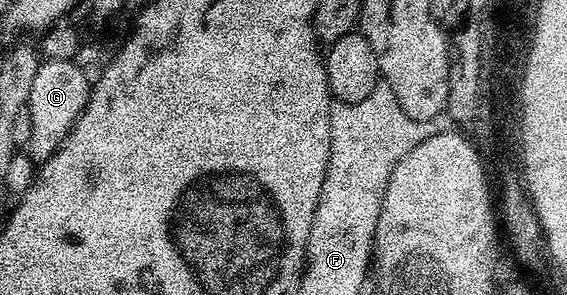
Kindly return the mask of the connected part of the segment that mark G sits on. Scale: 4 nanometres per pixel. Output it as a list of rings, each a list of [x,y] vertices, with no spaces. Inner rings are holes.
[[[43,60],[36,71],[36,79],[32,79],[32,91],[28,108],[32,115],[32,139],[28,146],[28,156],[31,161],[41,163],[46,161],[62,145],[62,140],[70,133],[71,127],[76,124],[78,117],[84,111],[86,100],[90,98],[92,81],[86,78],[84,70],[74,61]]]

